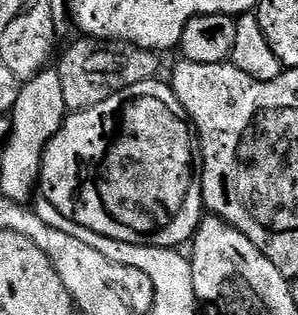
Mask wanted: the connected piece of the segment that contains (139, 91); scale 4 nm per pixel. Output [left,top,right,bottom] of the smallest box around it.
[41,80,204,248]

